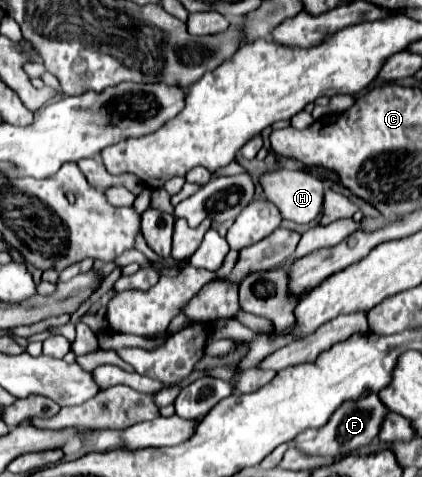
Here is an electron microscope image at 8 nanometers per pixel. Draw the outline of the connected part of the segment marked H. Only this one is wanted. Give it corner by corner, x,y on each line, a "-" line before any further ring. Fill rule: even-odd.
277,169
261,177
263,191
275,203
283,219
295,223
311,223
323,211
325,185
305,171

